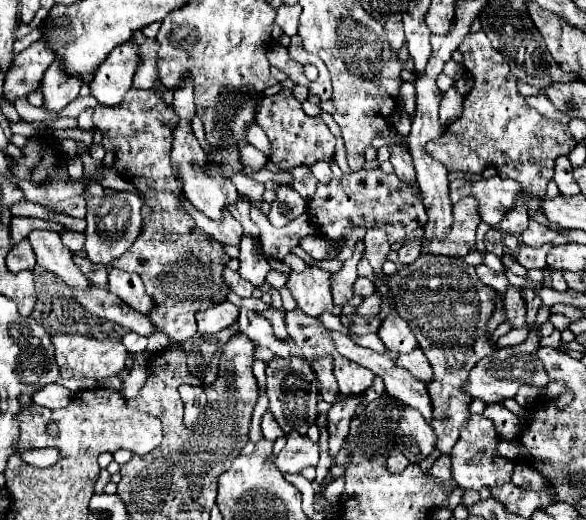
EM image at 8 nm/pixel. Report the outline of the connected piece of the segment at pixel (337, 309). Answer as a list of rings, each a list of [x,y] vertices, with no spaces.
[[[306,268],[304,272],[296,274],[290,272],[288,276],[288,290],[292,292],[294,300],[298,302],[298,308],[312,316],[320,318],[324,312],[330,312],[338,316],[342,312],[342,306],[336,306],[332,302],[330,292],[330,272],[322,268]]]

